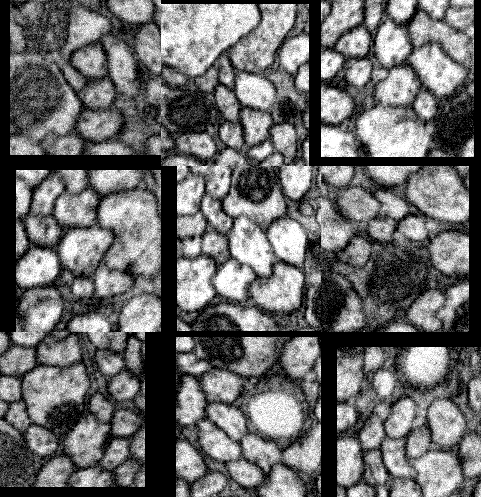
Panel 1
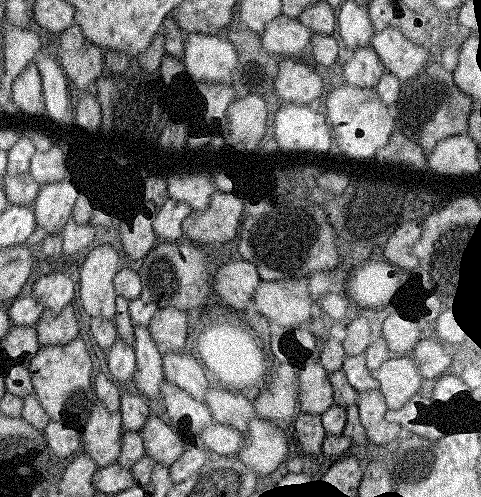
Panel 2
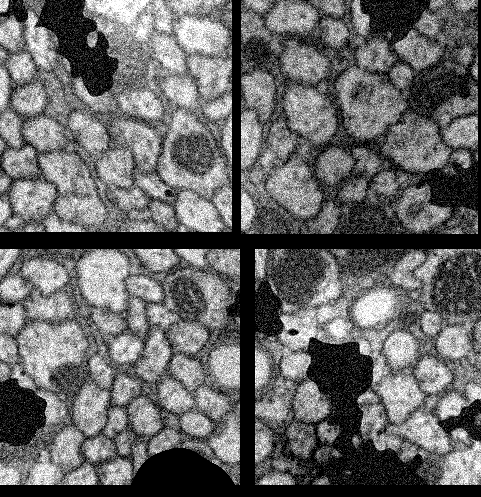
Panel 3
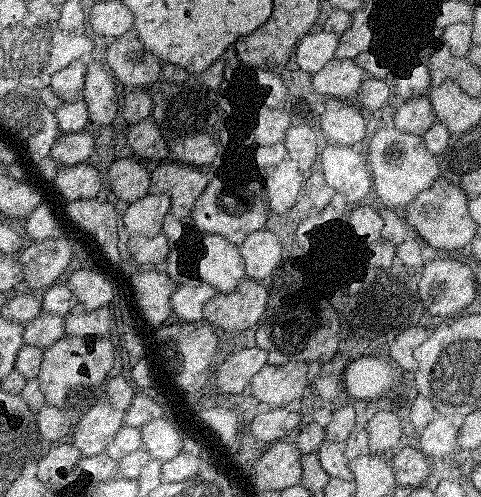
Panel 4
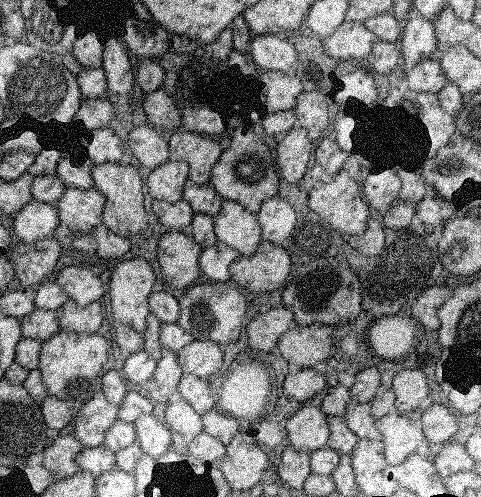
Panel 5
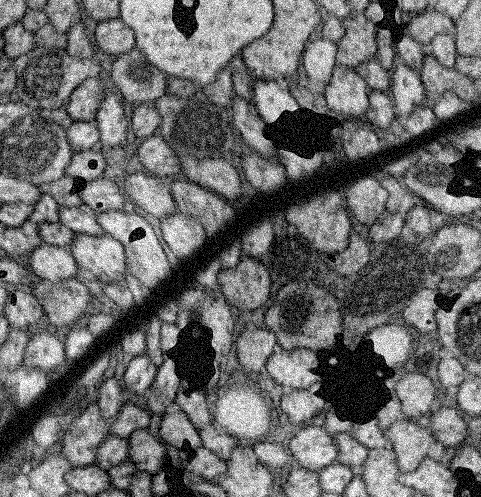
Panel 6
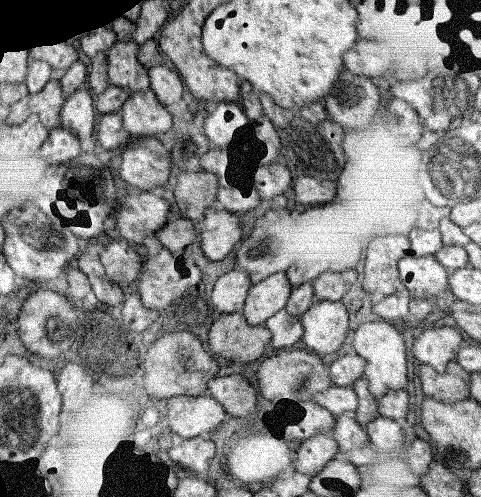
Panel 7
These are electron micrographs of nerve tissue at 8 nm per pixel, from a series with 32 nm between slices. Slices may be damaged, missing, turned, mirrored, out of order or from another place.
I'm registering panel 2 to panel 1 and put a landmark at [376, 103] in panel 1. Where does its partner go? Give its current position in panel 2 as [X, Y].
[344, 83]

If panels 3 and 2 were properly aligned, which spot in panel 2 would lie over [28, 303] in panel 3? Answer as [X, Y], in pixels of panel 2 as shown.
[39, 327]

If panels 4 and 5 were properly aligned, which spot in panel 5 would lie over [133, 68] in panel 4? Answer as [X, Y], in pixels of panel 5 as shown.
[144, 39]

